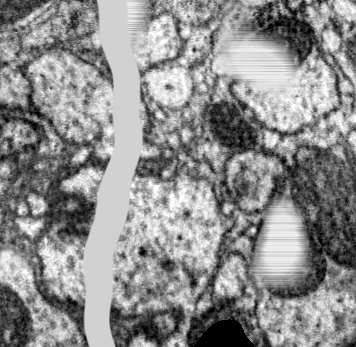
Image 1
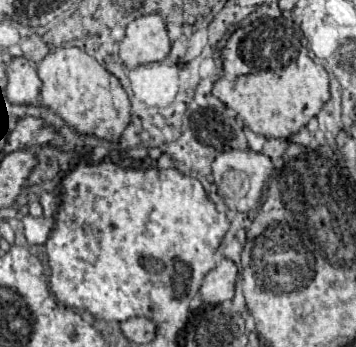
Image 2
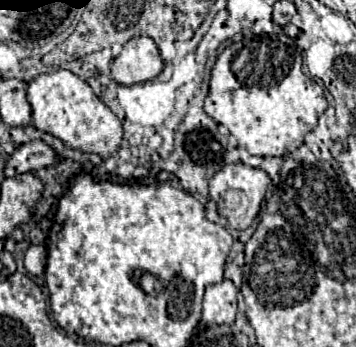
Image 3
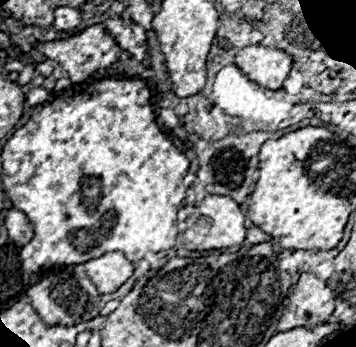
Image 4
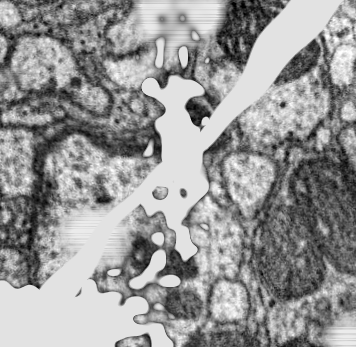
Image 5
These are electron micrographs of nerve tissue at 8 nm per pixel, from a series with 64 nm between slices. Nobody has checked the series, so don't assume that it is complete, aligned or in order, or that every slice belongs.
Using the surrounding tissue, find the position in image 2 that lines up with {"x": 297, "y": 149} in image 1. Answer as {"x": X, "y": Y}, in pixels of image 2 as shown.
{"x": 285, "y": 150}

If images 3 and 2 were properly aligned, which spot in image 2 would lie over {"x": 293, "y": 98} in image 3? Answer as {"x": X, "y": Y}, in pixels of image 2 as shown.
{"x": 298, "y": 82}

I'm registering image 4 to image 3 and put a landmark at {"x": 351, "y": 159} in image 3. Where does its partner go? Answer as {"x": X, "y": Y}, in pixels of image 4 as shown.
{"x": 306, "y": 298}

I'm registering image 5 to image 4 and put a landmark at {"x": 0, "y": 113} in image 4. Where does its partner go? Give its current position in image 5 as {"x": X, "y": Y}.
{"x": 12, "y": 272}

